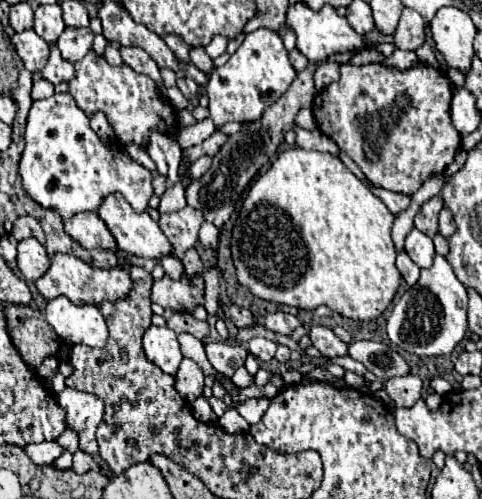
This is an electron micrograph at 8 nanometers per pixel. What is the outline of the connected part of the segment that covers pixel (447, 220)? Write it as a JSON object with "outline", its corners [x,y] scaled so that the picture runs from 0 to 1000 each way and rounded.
{"outline":[[[919,417],[919,421],[911,425],[911,465],[915,465],[923,477],[932,477],[932,473],[944,465],[940,433],[936,433],[936,425],[932,425],[927,417]]]}

